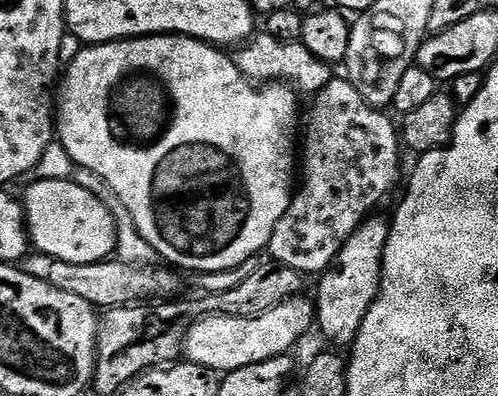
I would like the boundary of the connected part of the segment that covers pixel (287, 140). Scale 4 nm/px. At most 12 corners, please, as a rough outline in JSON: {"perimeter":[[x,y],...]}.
{"perimeter":[[190,36],[85,46],[55,132],[174,269],[268,249],[298,93]]}

